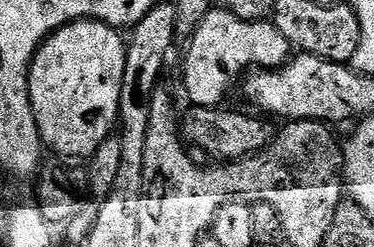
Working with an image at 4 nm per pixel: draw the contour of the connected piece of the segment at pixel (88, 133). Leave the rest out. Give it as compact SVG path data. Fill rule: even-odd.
M75 20L72 24L66 24L64 27L53 32L46 41L40 45L37 52L34 53L34 60L30 63L30 101L36 114L38 123L38 133L42 136L43 145L54 152L59 152L59 157L70 158L66 156L82 156L89 158L95 150L115 131L118 124L118 107L120 106L120 86L124 82L124 62L126 61L126 44L124 36L119 29L111 28L109 24L101 24L98 20Z

